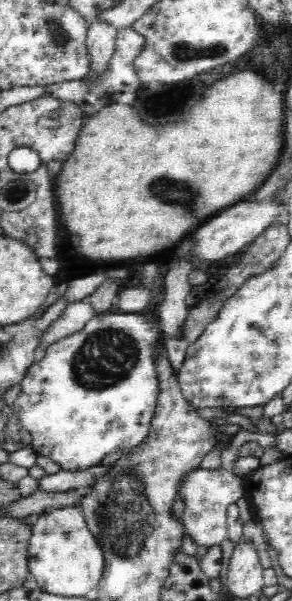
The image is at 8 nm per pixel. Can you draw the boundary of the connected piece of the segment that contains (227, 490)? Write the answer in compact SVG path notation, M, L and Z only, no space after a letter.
M196 467L184 474L177 488L177 498L185 502L185 511L181 516L184 532L188 533L198 546L207 548L221 544L226 538L226 512L230 504L240 500L245 494L243 478L232 471L222 469L211 470Z

